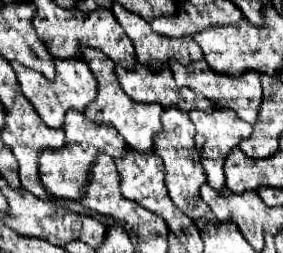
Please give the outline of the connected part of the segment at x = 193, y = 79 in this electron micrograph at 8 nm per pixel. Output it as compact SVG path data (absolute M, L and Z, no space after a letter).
M195 60L187 66L179 64L179 62L169 62L169 68L173 72L173 78L177 82L177 86L189 86L191 90L203 94L205 98L211 98L213 104L217 106L229 106L237 112L239 118L243 118L249 124L257 122L257 110L261 106L261 82L259 82L259 74L255 74L255 70L247 70L247 74L243 74L243 78L223 78L223 74L215 74L215 70L211 70L207 66L207 62L203 60Z

